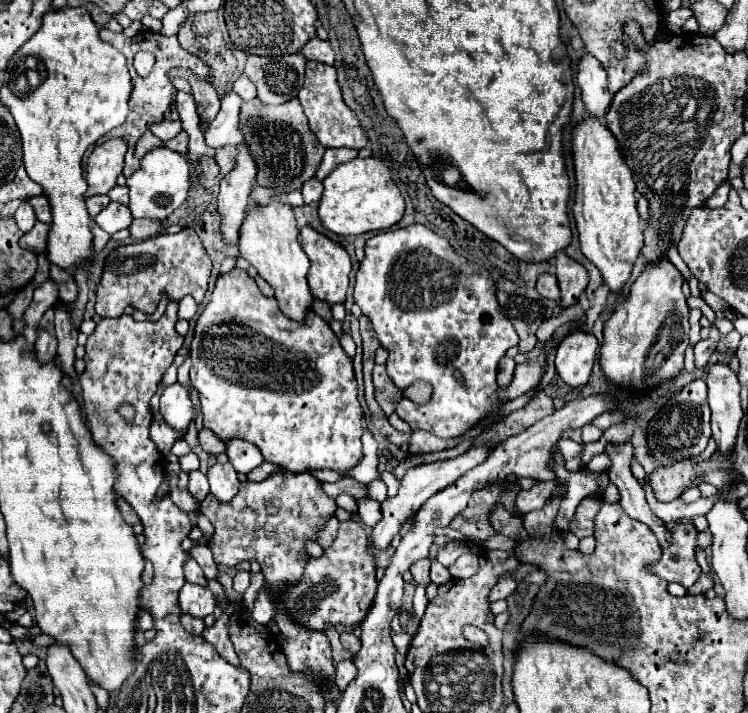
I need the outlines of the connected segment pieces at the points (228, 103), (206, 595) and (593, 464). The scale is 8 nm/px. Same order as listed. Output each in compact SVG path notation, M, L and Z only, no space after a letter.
M233 89L221 99L221 111L211 121L211 127L205 133L205 141L209 147L237 145L244 140L237 121L241 103L243 103L241 97Z
M185 583L179 591L179 605L183 613L189 613L193 617L207 617L215 609L215 597L207 587L195 587L191 583Z
M605 453L595 455L595 457L587 463L587 471L591 471L591 473L603 473L603 471L607 471L607 469L609 469L609 457L607 457Z

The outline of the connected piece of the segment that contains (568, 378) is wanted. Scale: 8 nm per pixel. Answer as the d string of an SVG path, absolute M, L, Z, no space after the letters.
M575 331L561 341L561 345L557 347L555 365L557 365L557 373L567 385L571 387L587 385L595 363L597 347L599 343L593 337L593 333Z

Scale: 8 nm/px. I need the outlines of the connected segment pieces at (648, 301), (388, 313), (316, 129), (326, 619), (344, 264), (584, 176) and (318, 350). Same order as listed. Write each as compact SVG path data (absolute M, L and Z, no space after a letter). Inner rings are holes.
M661 257L645 263L643 273L631 285L629 297L615 307L611 319L605 323L605 339L601 345L599 361L611 381L631 385L635 391L641 391L647 385L657 385L663 379L673 379L679 375L679 371L683 369L683 353L689 345L689 307L685 303L681 285L683 277L669 259Z
M409 225L405 229L377 233L375 237L367 239L365 257L357 271L353 299L361 307L363 315L371 321L381 345L389 351L387 375L391 381L399 389L409 387L417 379L433 385L433 395L427 405L417 405L405 397L397 405L395 413L407 421L413 431L423 429L441 439L453 439L461 437L489 415L497 403L495 377L499 359L509 347L519 343L519 337L511 321L503 315L495 297L495 285L483 267L457 255L449 241L431 229L423 225ZM455 371L461 373L463 383L455 379Z
M307 61L307 73L303 89L299 91L299 101L309 119L309 129L315 133L323 147L351 147L361 149L367 145L367 135L359 125L359 119L353 111L343 103L341 89L337 83L337 71L331 65L323 65L317 61Z
M353 519L343 521L335 543L323 557L311 557L301 581L283 593L283 607L295 621L309 629L323 631L329 625L359 625L367 615L375 595L375 563L369 555L369 539Z
M309 225L301 229L301 245L311 261L307 281L309 281L309 289L311 289L313 297L323 299L329 305L343 303L345 295L347 295L347 287L349 287L349 273L351 273L351 259L349 259L347 251L341 245L337 245L335 241L331 241L329 237L317 233Z
M585 53L579 61L577 85L581 87L585 109L593 119L585 119L573 131L573 163L577 179L573 215L583 255L601 271L603 283L611 291L621 293L643 247L643 221L637 213L635 181L631 169L625 165L625 159L619 153L615 137L603 123L613 95L607 89L607 73L603 71L601 63L597 63L597 59L593 59L593 55L589 53Z
M233 269L217 279L211 301L199 315L189 357L193 361L191 383L201 397L203 425L219 439L245 439L259 447L265 461L291 473L333 469L347 475L361 461L363 411L357 401L353 363L331 327L313 311L303 323L287 319L275 297L263 297L253 277Z

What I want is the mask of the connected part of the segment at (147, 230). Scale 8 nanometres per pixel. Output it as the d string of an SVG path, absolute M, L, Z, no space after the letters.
M133 219L129 225L131 239L143 241L147 237L153 237L161 227L161 221L151 221L151 219Z

